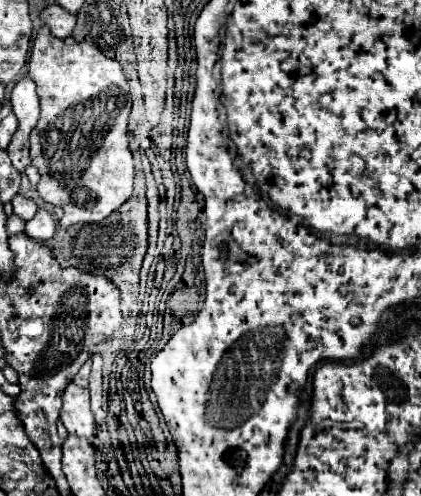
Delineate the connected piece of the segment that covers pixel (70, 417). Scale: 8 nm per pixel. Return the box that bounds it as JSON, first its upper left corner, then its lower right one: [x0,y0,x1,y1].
[61,381,95,437]

